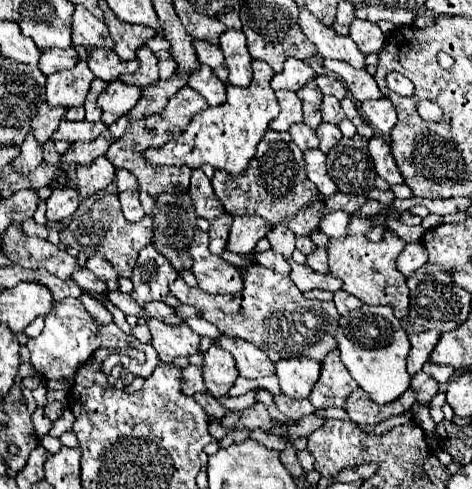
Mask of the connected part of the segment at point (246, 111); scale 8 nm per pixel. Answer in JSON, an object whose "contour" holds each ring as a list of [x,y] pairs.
{"contour":[[[260,59],[252,61],[252,70],[253,79],[248,87],[226,85],[226,101],[222,105],[208,107],[206,111],[196,113],[184,135],[180,135],[176,141],[168,141],[160,149],[148,149],[146,159],[154,165],[182,167],[186,163],[192,169],[208,163],[214,169],[226,169],[230,175],[240,175],[242,171],[246,171],[250,159],[254,157],[256,145],[268,131],[268,123],[280,113],[274,91],[270,87],[274,71]]]}

